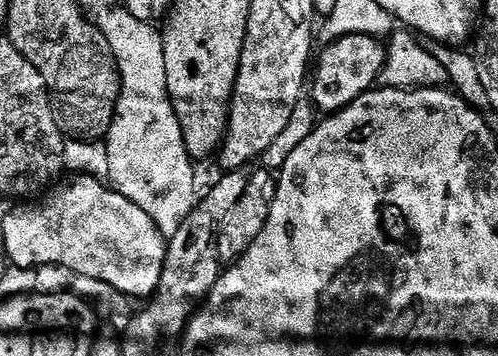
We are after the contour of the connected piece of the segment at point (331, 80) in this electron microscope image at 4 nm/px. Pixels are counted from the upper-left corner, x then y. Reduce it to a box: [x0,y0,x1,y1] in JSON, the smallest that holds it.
[310,32,387,114]

